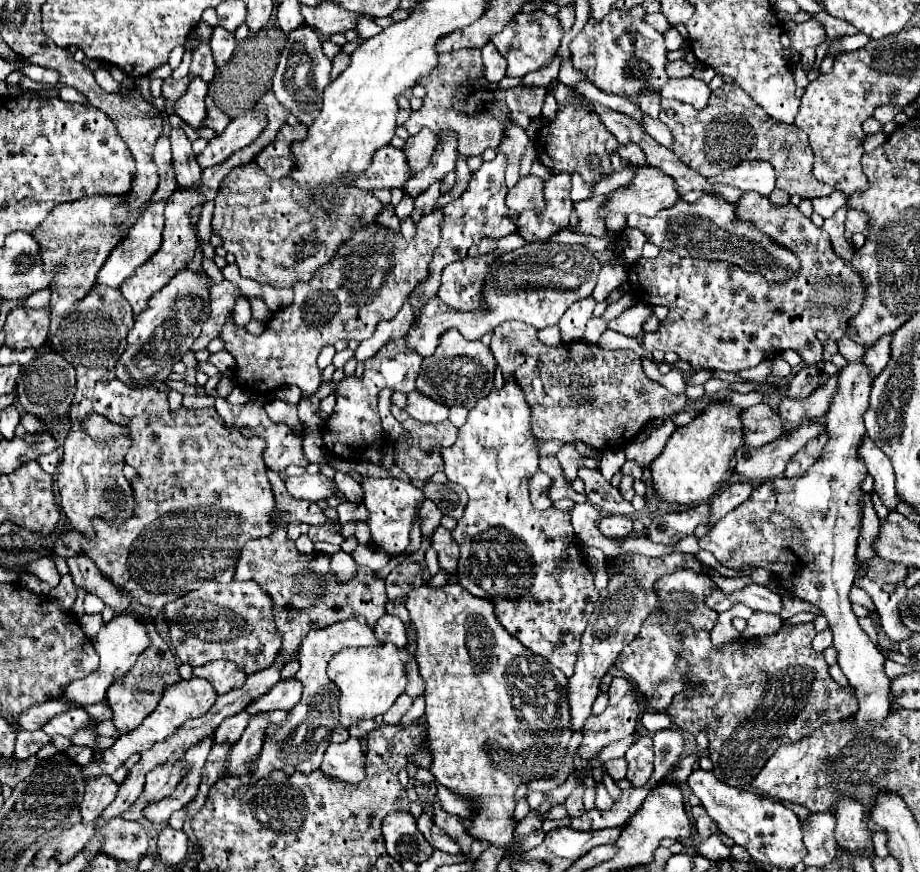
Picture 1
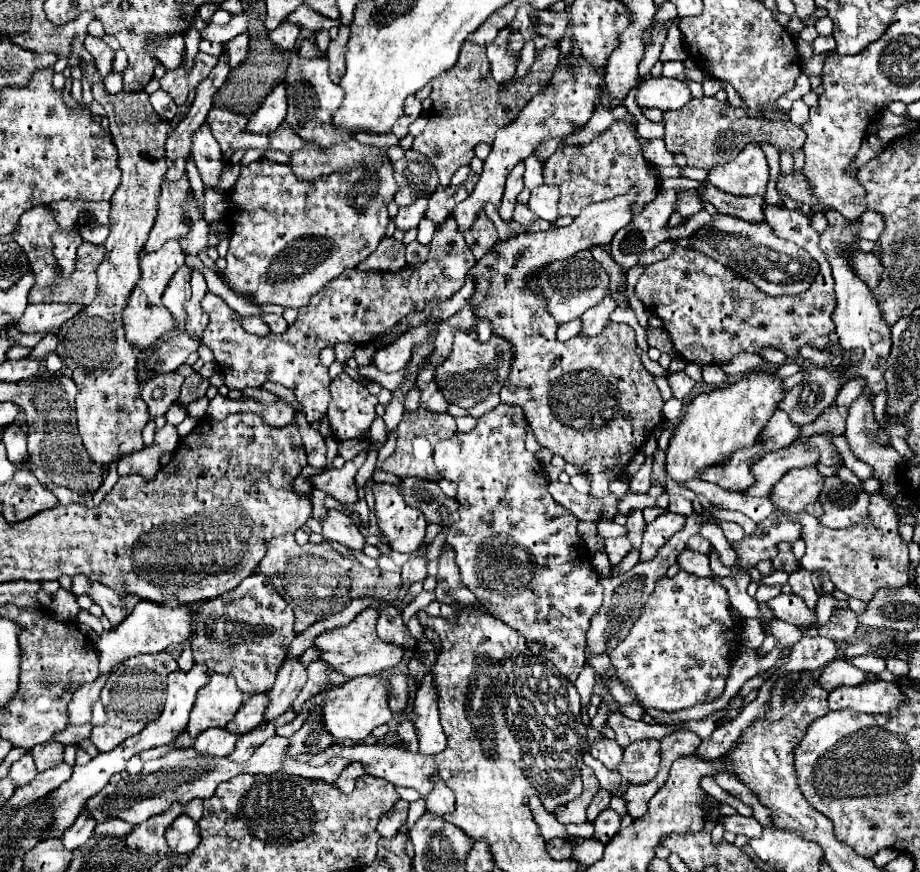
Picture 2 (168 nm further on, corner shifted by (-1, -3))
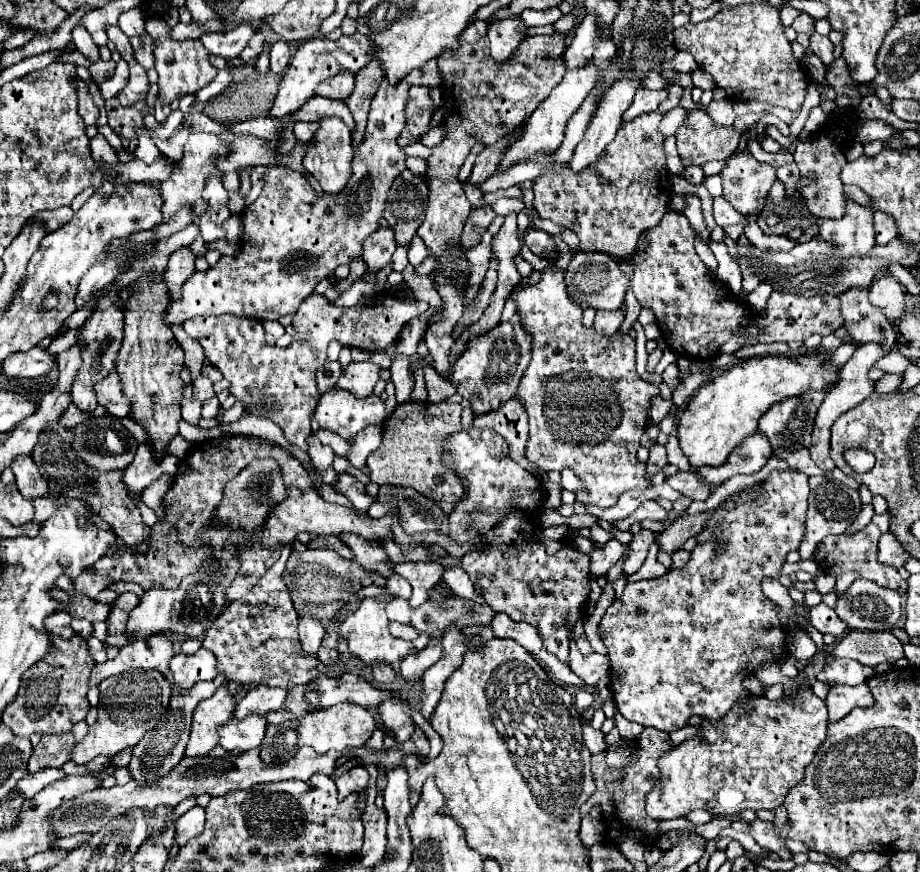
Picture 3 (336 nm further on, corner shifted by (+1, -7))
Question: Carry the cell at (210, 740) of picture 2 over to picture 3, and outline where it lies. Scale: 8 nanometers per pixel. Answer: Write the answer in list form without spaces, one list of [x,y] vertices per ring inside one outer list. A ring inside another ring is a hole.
[[[259,714],[247,716],[243,720],[231,718],[225,726],[219,728],[219,746],[223,746],[225,750],[257,748],[265,736],[265,726],[267,720]]]

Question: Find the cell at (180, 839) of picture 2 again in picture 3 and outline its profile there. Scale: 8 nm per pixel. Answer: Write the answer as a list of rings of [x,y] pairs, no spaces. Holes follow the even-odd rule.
[[[193,806],[189,812],[185,812],[181,818],[177,818],[177,822],[175,822],[177,836],[175,836],[175,840],[181,846],[187,844],[191,838],[195,838],[203,832],[203,824],[205,824],[205,808]]]

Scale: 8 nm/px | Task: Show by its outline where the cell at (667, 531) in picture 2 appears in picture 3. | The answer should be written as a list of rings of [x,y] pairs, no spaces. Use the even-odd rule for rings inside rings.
[[[641,530],[635,534],[635,538],[629,542],[629,554],[623,562],[623,574],[625,576],[637,572],[643,566],[647,552],[649,552],[649,546],[653,542],[655,542],[655,532],[651,532],[651,530]]]

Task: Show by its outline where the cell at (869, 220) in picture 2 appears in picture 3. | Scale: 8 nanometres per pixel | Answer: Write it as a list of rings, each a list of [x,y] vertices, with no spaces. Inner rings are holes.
[[[875,212],[875,232],[877,232],[877,244],[887,244],[897,236],[897,224],[895,218],[885,212]]]

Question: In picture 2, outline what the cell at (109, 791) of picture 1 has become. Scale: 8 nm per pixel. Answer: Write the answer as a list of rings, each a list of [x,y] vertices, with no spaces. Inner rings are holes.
[[[85,810],[77,816],[75,824],[71,828],[65,830],[63,834],[63,844],[69,848],[69,850],[77,850],[81,848],[95,832],[95,826],[97,826],[97,820]]]

